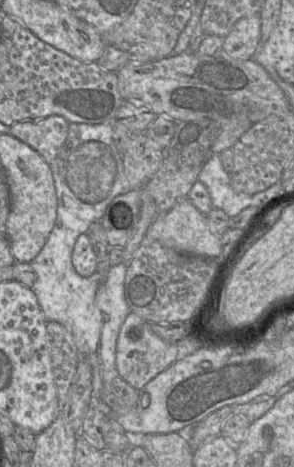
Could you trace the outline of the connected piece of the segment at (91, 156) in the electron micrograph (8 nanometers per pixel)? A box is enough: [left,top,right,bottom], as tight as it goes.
[29,121,131,401]

